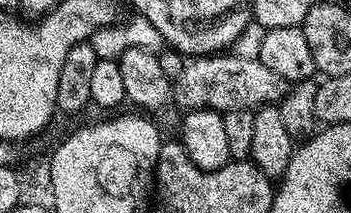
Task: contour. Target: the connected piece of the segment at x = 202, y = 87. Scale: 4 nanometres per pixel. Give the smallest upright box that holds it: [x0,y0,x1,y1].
[172,54,289,114]

